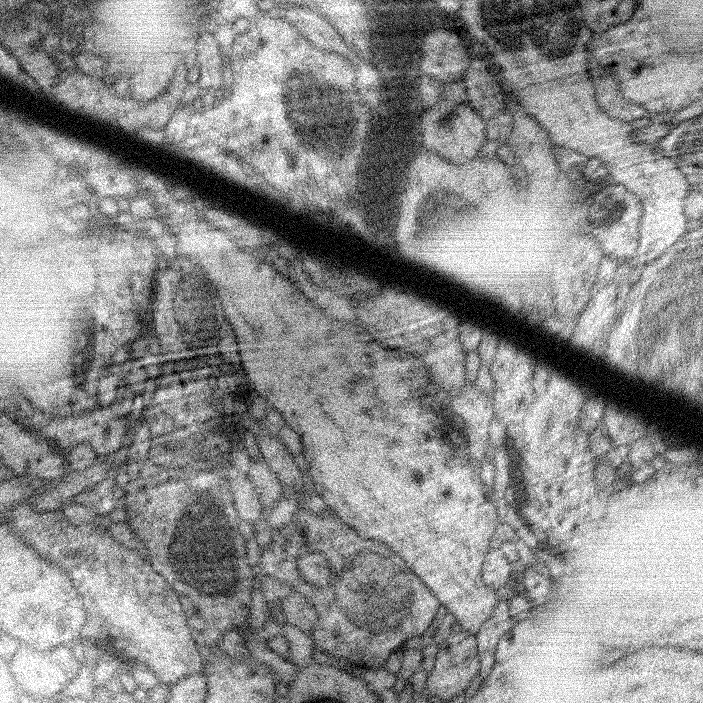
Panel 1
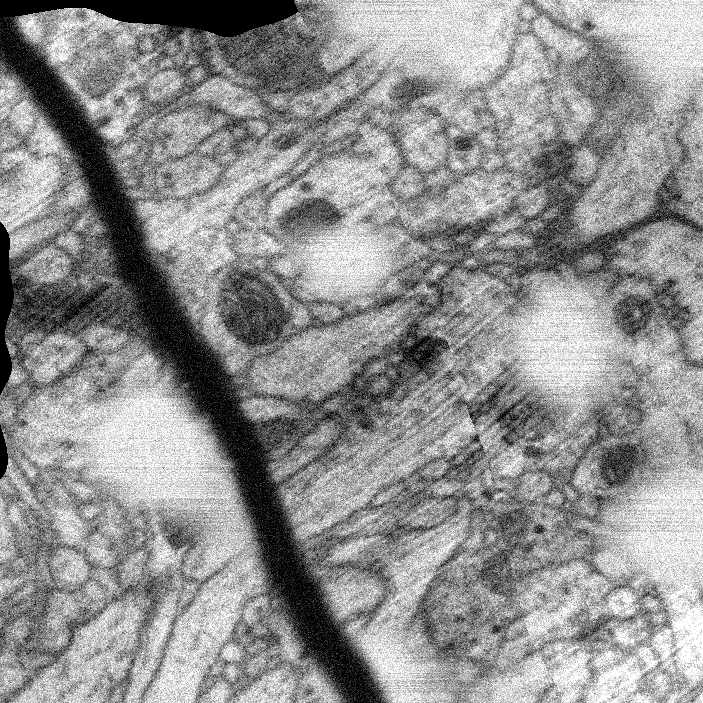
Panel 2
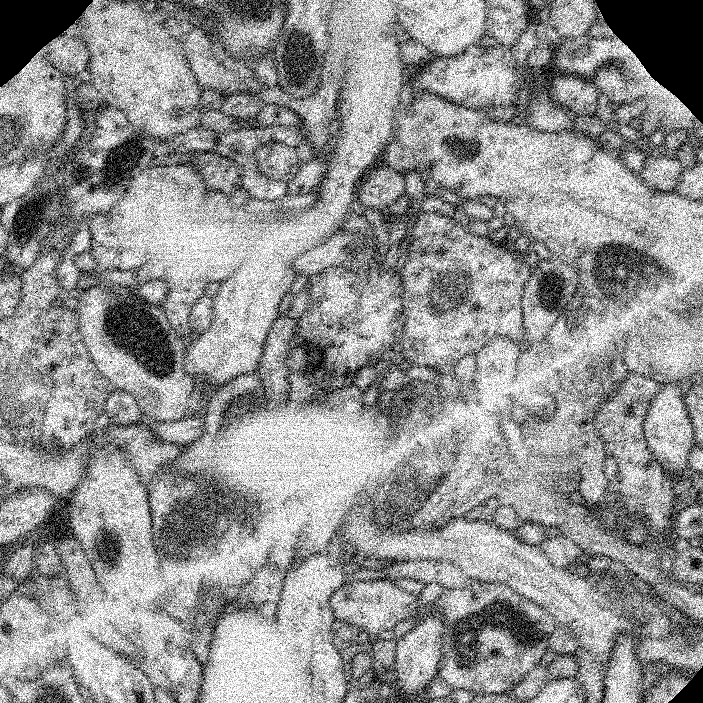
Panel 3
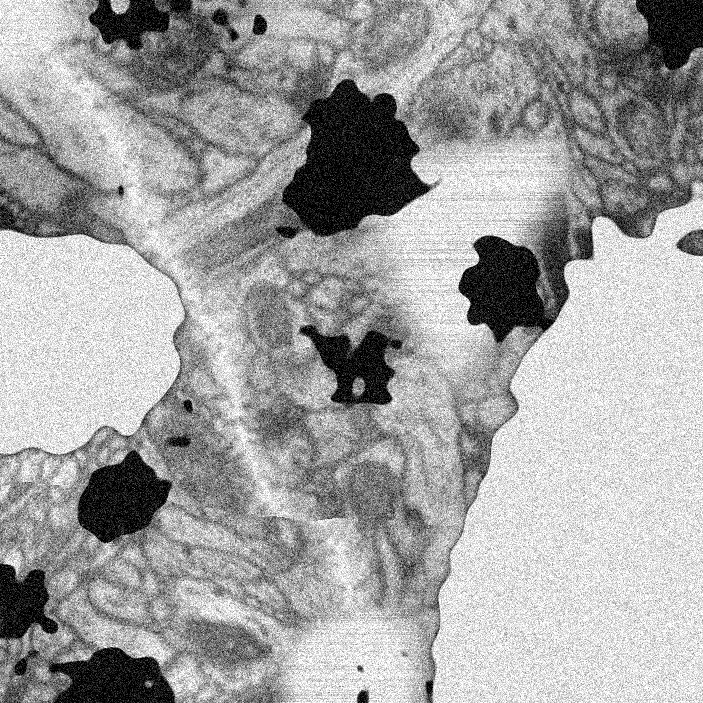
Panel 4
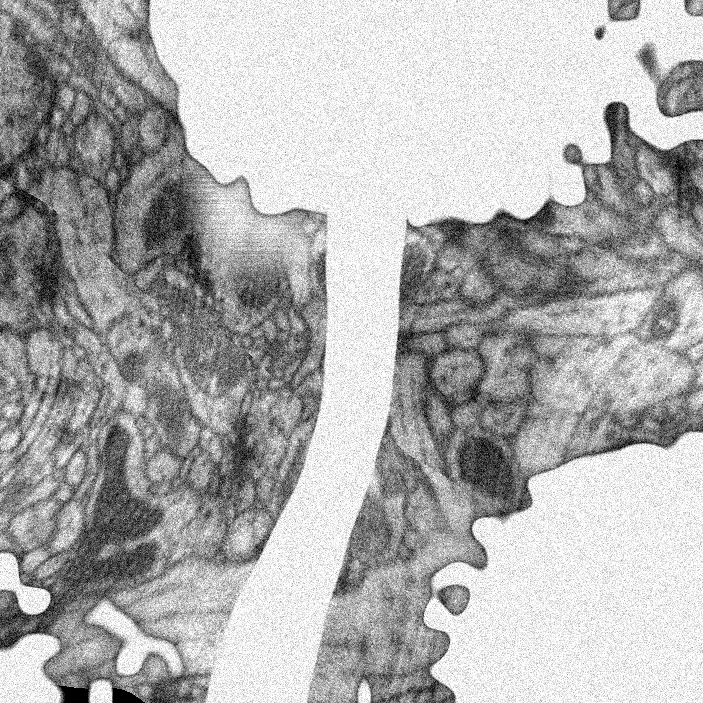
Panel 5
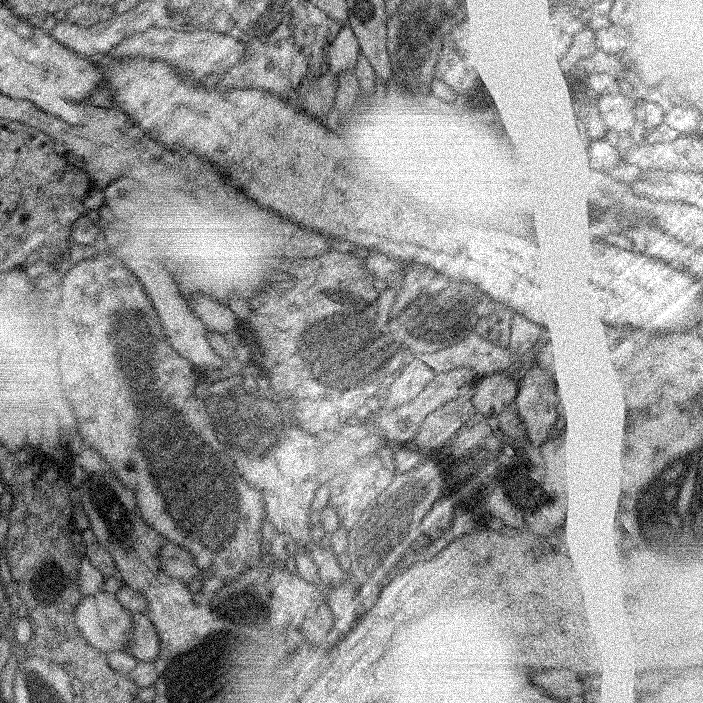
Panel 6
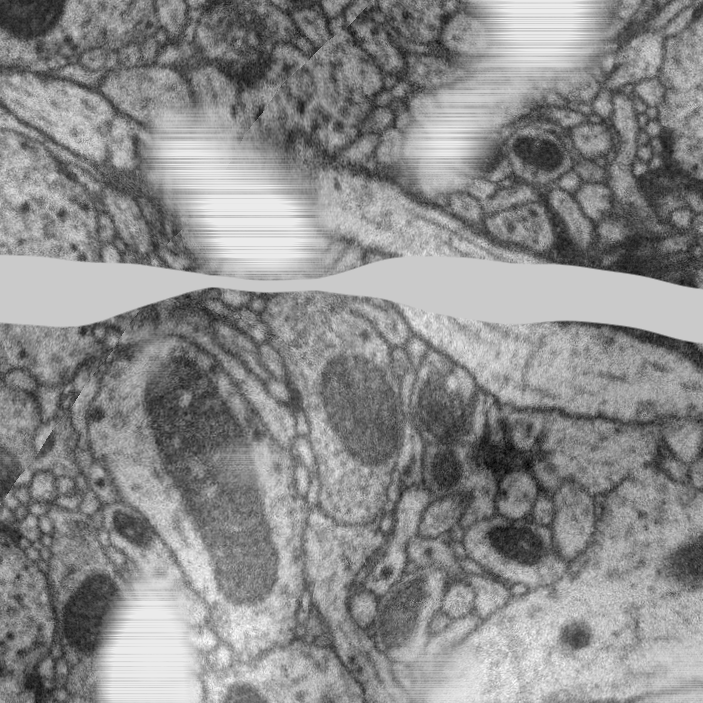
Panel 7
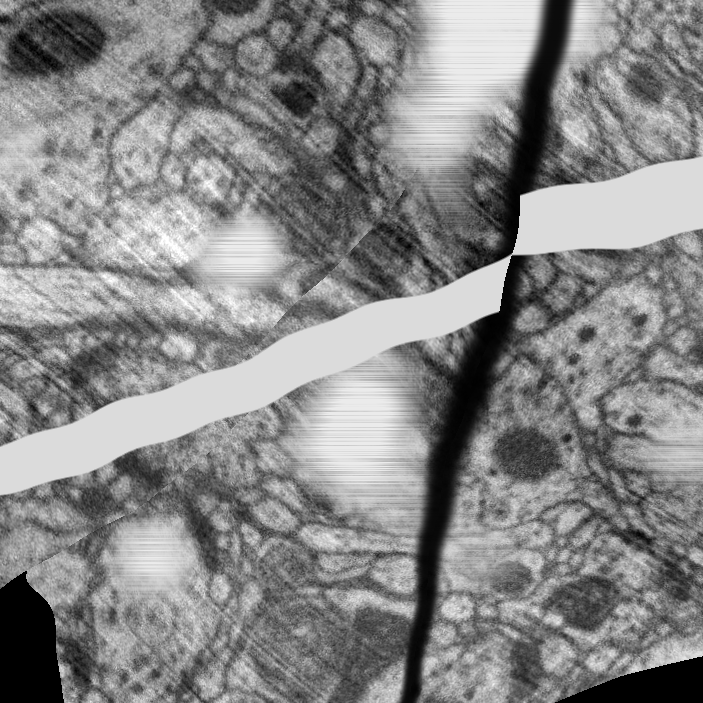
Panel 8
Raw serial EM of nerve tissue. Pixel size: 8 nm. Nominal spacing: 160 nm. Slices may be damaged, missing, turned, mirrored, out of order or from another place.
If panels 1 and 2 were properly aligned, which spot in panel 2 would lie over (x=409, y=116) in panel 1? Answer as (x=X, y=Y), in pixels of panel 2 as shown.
(x=110, y=287)

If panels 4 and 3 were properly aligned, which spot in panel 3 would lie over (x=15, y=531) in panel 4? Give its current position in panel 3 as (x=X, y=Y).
(x=642, y=557)

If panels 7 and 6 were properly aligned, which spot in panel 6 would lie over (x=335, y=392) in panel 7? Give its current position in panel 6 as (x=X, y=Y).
(x=295, y=349)

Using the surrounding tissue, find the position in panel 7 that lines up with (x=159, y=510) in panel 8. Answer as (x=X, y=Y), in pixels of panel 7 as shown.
(x=689, y=156)

